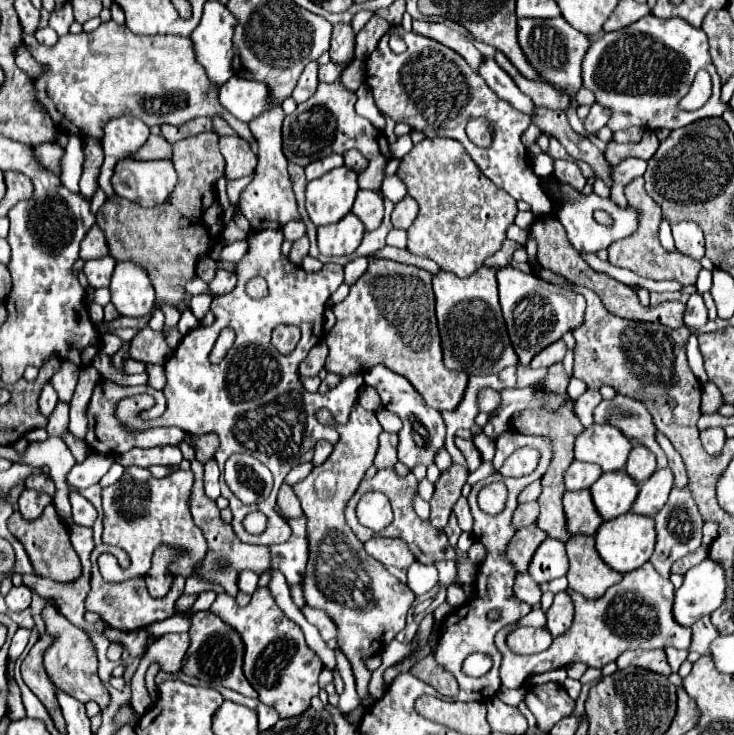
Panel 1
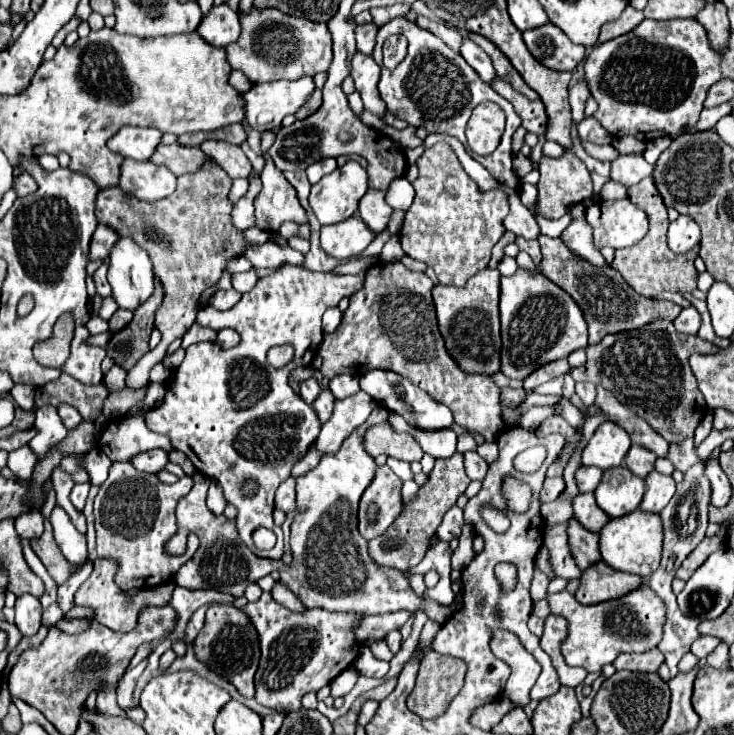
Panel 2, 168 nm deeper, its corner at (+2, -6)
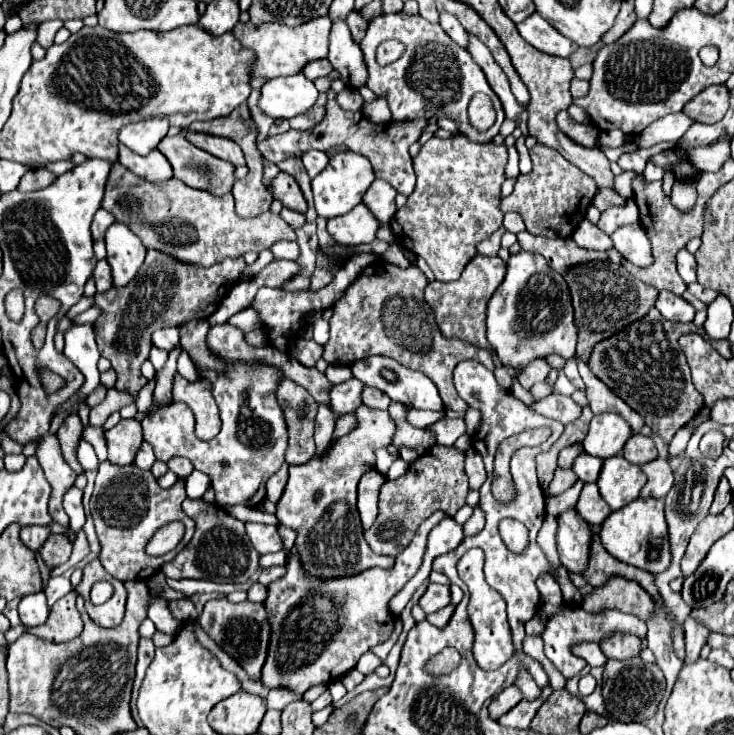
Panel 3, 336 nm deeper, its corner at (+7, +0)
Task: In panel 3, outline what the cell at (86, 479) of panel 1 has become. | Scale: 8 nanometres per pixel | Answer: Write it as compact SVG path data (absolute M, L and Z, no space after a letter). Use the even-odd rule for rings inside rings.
M76 486L70 488L64 496L64 508L66 508L66 514L70 516L70 528L74 532L80 532L86 522L86 514L82 506L82 490L78 490Z

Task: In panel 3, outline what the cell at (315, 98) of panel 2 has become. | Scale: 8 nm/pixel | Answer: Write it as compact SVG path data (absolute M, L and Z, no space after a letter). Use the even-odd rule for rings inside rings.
M320 94L318 102L306 114L300 114L300 116L290 118L290 128L300 130L300 132L312 130L324 118L324 114L326 114L326 94Z

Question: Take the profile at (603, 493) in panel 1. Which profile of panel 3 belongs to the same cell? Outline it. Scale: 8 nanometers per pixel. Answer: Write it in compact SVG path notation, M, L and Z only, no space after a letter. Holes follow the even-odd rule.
M612 456L604 460L598 488L612 510L620 510L628 502L636 500L644 484L646 474L642 472L642 468L630 464L628 460L624 460L624 456Z

